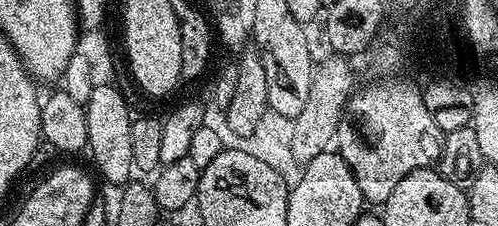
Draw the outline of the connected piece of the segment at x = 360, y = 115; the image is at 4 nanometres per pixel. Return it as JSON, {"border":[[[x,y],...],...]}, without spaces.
{"border":[[[395,77],[363,85],[363,90],[349,99],[338,121],[337,153],[356,176],[367,203],[385,204],[408,172],[433,167],[442,155],[443,135],[424,104],[422,90],[404,81]]]}

